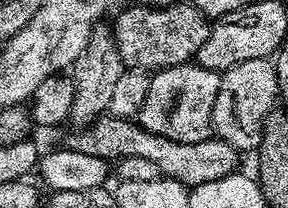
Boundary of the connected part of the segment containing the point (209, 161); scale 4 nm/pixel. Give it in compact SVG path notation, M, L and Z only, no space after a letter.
M103 115L90 125L75 128L74 134L64 141L65 148L80 151L84 155L96 155L100 159L117 163L123 157L138 156L156 163L159 174L176 179L182 185L193 187L200 183L212 183L212 179L224 179L239 168L239 150L211 135L200 143L176 143L164 135L156 135L129 117Z

